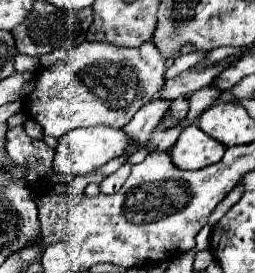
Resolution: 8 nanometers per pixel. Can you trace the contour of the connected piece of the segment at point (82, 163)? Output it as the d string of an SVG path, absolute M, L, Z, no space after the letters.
M112 126L76 128L76 130L72 130L70 134L66 134L66 136L62 138L60 146L56 148L54 172L66 174L66 176L88 174L88 172L100 168L102 164L106 164L108 160L120 156L128 144L130 144L130 140L128 140L128 136L126 136L120 128L112 128Z

